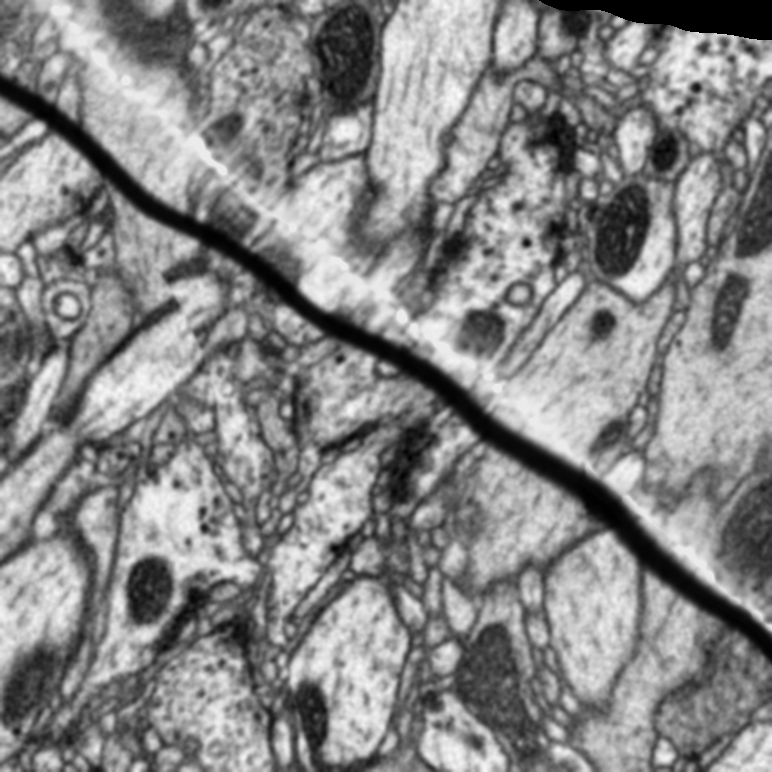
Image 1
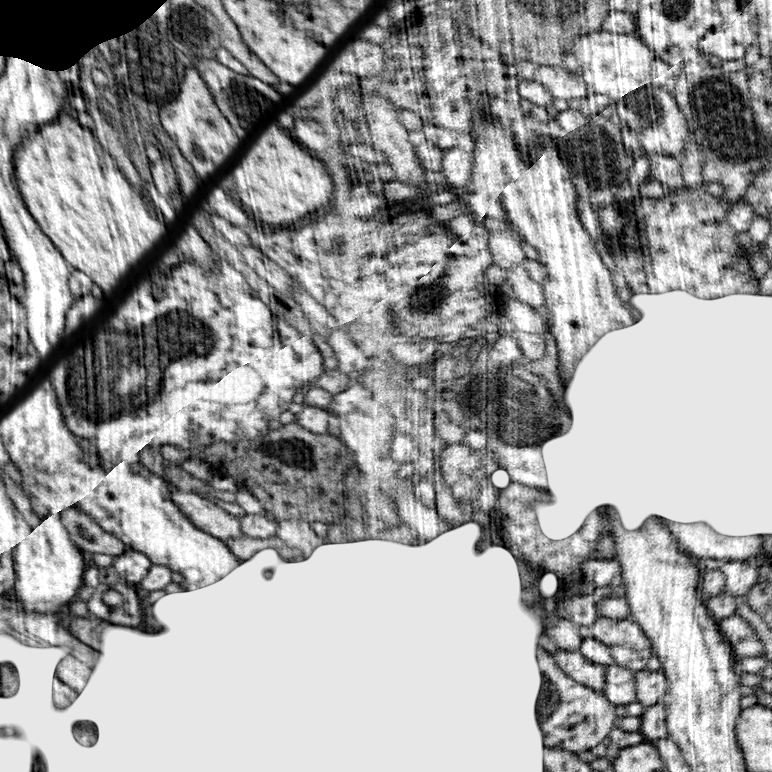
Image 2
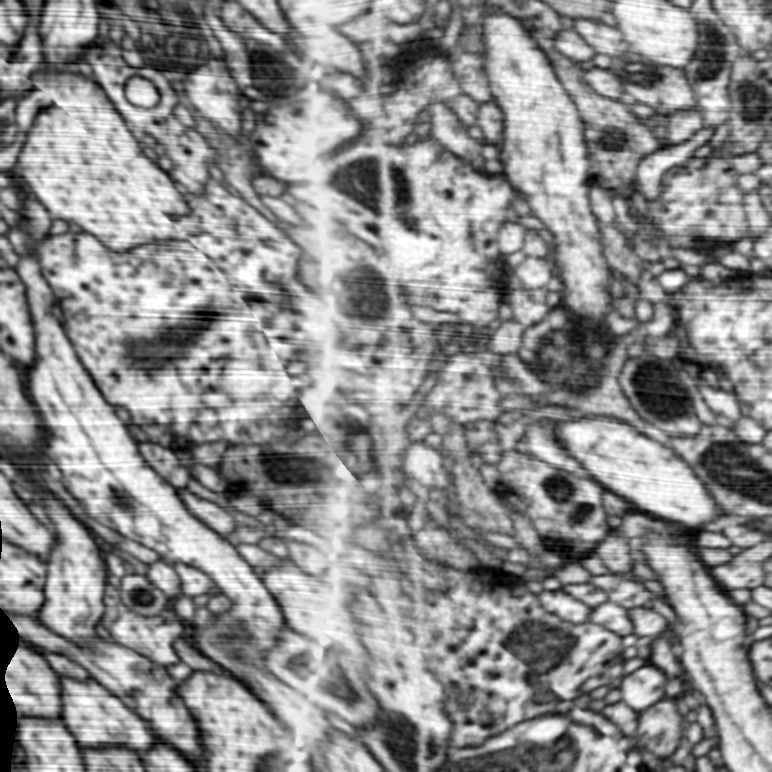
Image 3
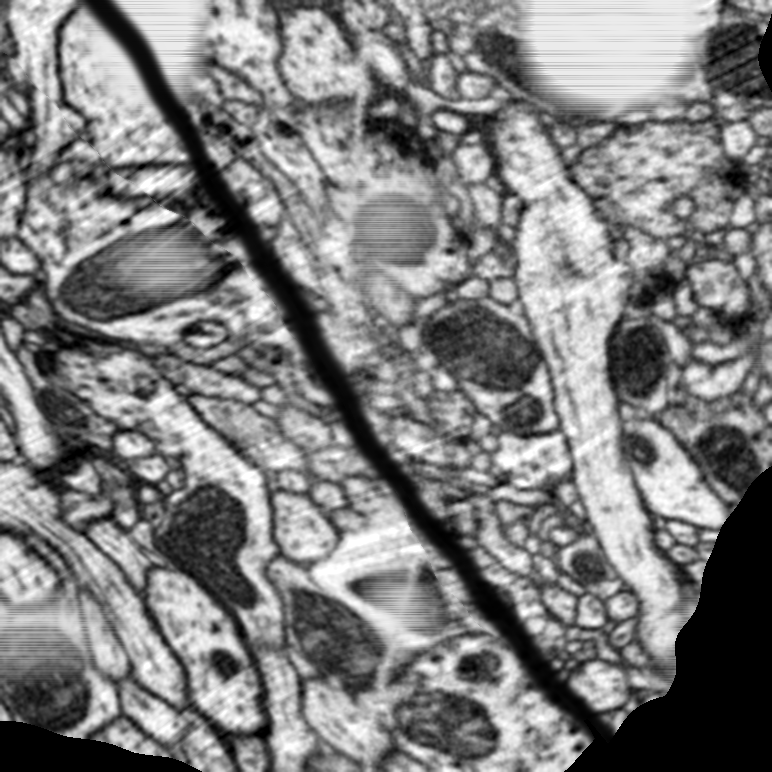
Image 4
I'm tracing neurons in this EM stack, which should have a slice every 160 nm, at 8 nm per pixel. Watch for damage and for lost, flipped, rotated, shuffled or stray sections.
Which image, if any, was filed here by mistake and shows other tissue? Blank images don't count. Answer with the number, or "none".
1

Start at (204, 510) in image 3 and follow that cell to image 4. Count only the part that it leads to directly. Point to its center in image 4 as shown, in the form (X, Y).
(255, 435)

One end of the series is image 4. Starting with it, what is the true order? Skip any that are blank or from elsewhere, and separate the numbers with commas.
4, 2, 3

